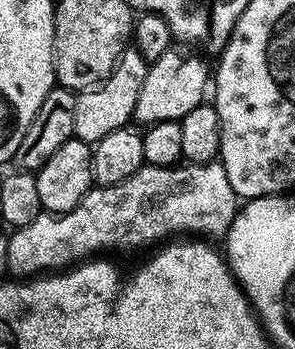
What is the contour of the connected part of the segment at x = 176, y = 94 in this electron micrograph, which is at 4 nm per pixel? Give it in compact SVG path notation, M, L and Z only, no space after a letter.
M174 48L163 52L159 60L148 63L149 71L143 80L143 88L139 88L139 100L135 100L133 113L134 119L138 123L141 121L142 127L154 126L163 120L180 122L183 116L187 116L187 112L191 112L191 108L206 101L211 70L210 67L209 70L205 67L204 60L197 54L200 53L190 52L185 48Z

